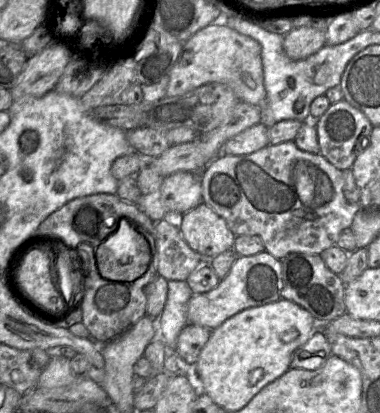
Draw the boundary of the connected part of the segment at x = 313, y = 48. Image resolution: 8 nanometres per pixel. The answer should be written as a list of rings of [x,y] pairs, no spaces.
[[[294,27],[284,35],[283,51],[291,60],[303,60],[326,45],[326,31],[312,27]]]

